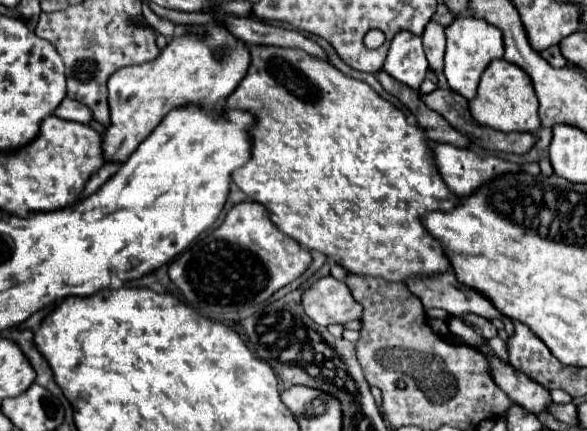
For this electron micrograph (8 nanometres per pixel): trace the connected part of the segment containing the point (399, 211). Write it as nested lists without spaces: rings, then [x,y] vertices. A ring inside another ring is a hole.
[[[249,46],[249,52],[251,52],[251,64],[247,68],[247,74],[241,80],[241,84],[235,88],[235,92],[223,104],[225,110],[233,110],[233,108],[249,110],[255,118],[255,122],[249,130],[251,160],[231,174],[233,182],[251,200],[255,200],[255,202],[259,202],[261,206],[267,208],[271,222],[275,222],[275,226],[279,230],[283,230],[283,234],[291,236],[295,242],[299,242],[307,250],[319,250],[325,256],[331,256],[339,266],[343,266],[345,270],[349,270],[353,274],[367,274],[367,276],[379,276],[379,278],[389,280],[389,282],[403,282],[403,280],[407,280],[409,276],[415,276],[415,274],[435,274],[435,272],[447,270],[449,268],[447,256],[443,254],[443,248],[439,246],[439,240],[431,238],[431,234],[427,234],[427,230],[423,230],[421,212],[429,212],[429,210],[447,212],[447,210],[453,210],[459,204],[459,198],[455,194],[447,192],[445,182],[437,176],[435,164],[431,162],[429,140],[425,138],[425,132],[419,126],[409,124],[405,114],[399,108],[395,108],[391,102],[383,100],[369,84],[365,84],[361,80],[355,80],[351,76],[345,76],[343,72],[339,72],[329,62],[311,56],[301,48]]]

